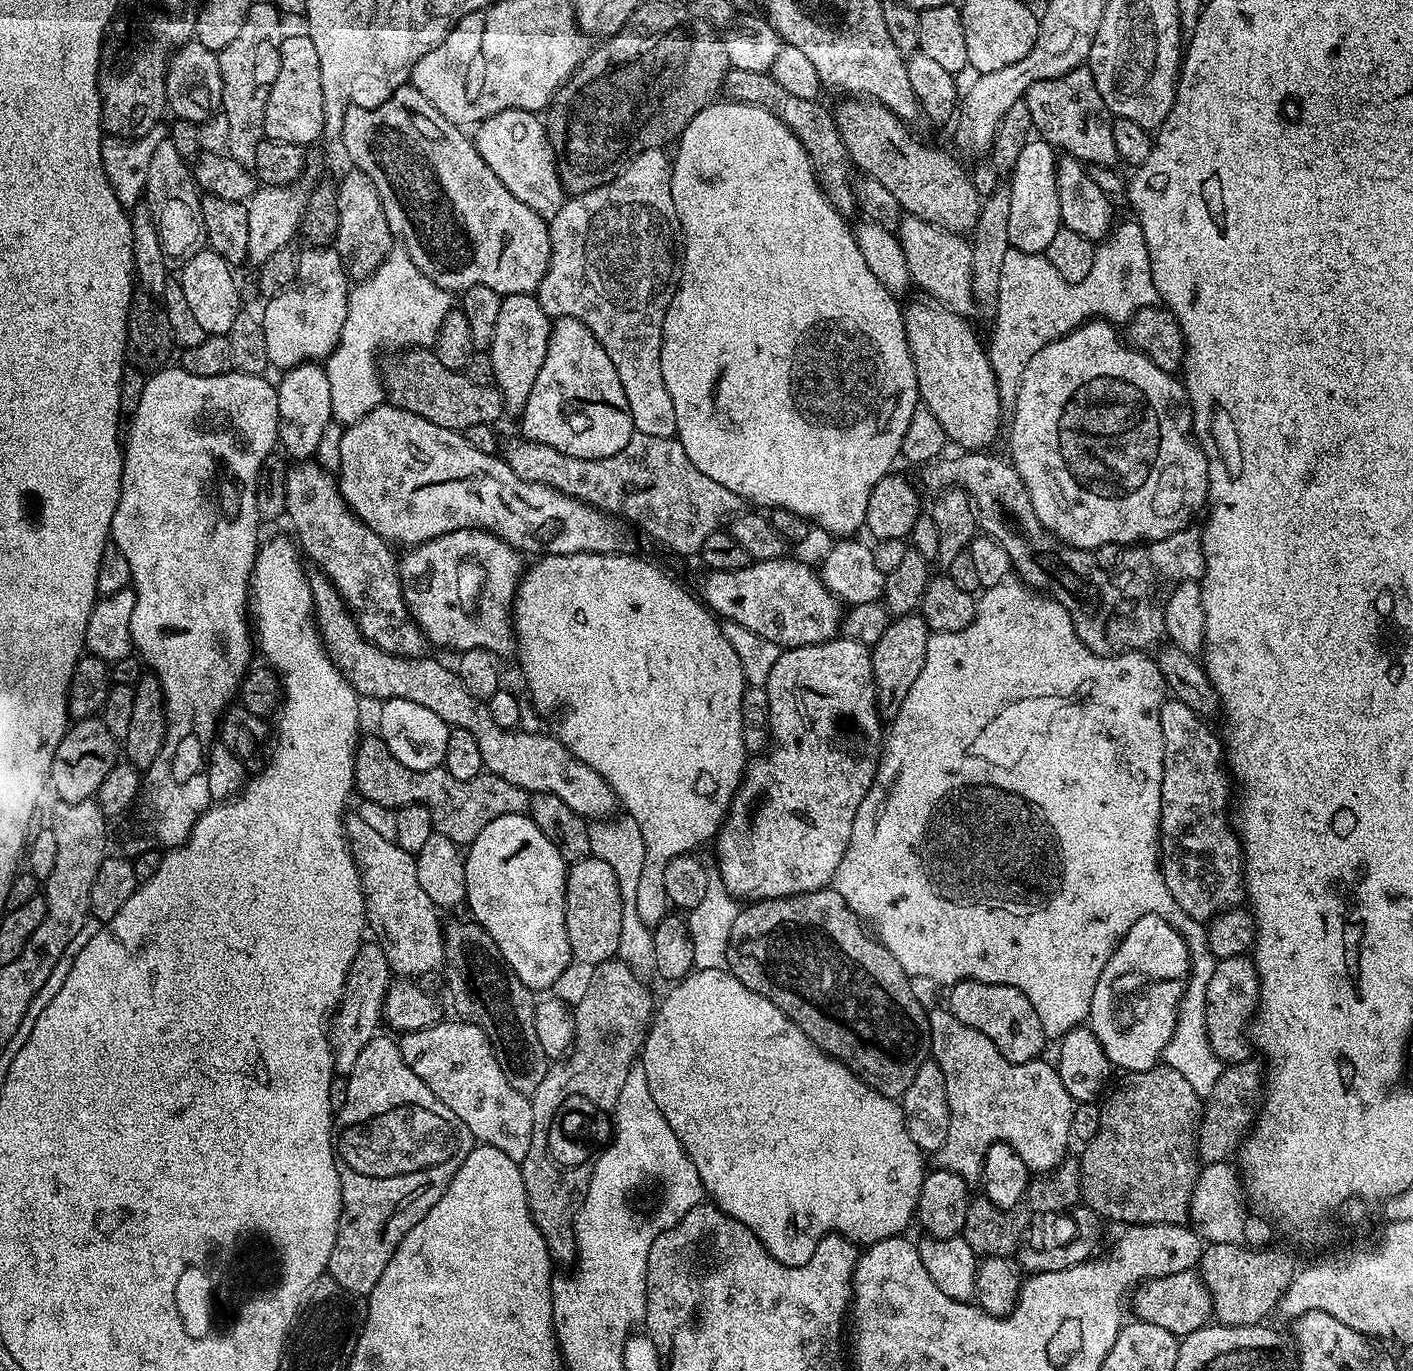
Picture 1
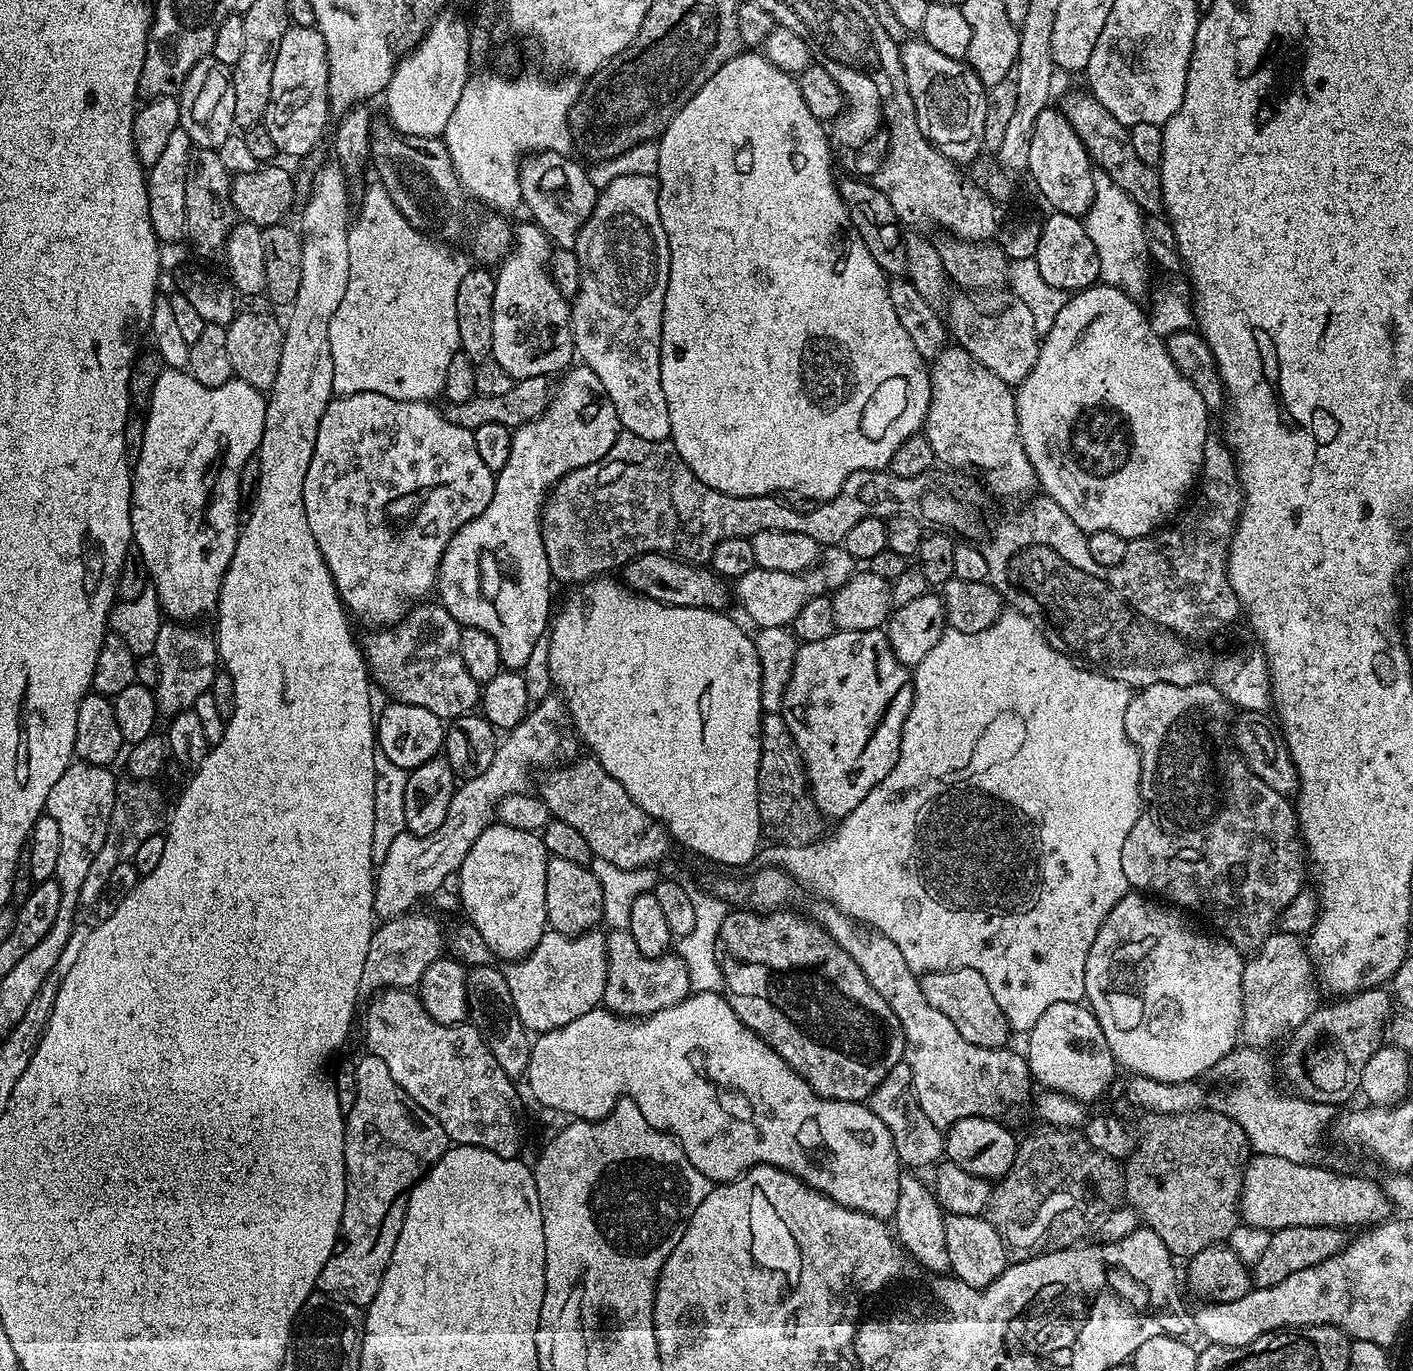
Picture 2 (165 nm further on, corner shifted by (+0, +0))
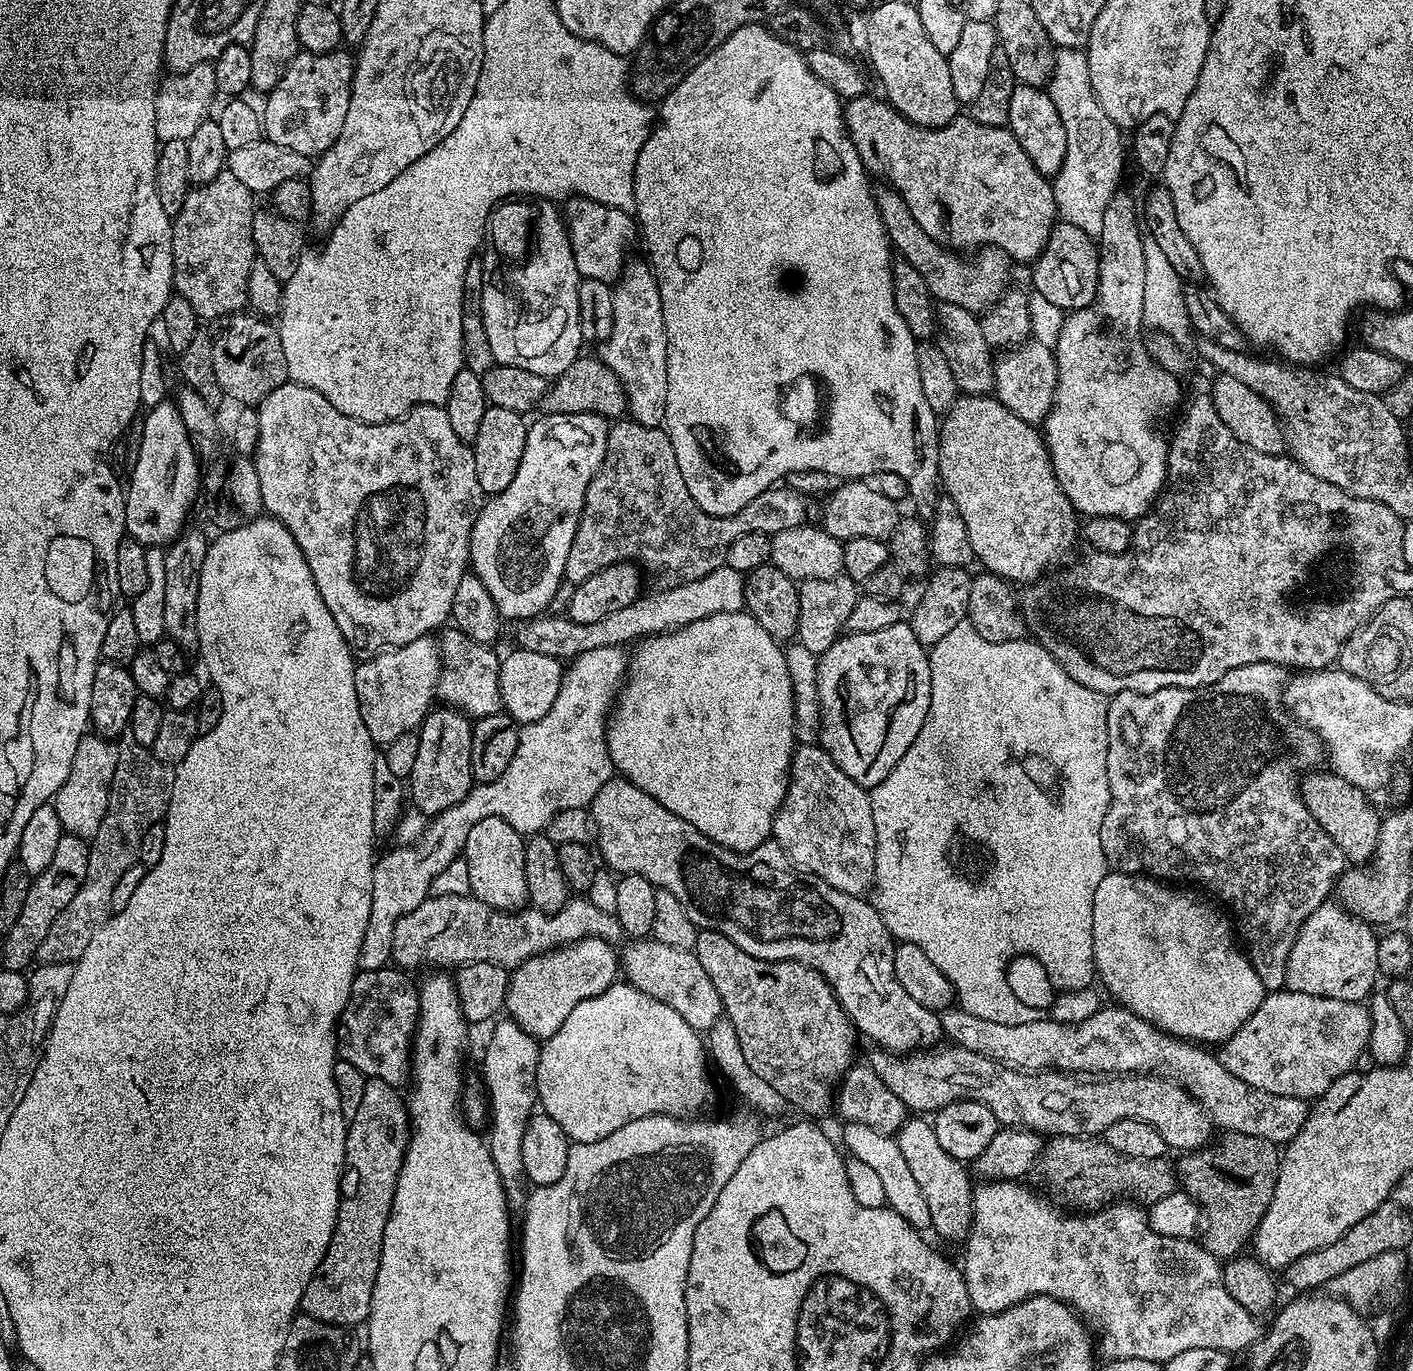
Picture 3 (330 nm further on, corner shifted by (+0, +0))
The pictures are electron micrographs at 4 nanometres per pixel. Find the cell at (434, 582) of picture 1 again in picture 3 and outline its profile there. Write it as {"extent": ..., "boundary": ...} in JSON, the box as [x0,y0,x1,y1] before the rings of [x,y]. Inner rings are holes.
{"extent":[468,412,609,622],"boundary":[[[593,412],[582,414],[544,414],[541,420],[531,421],[526,450],[522,450],[522,462],[518,474],[506,486],[504,492],[485,499],[474,522],[474,530],[468,547],[470,571],[482,578],[482,586],[490,590],[490,598],[498,606],[505,621],[523,622],[549,611],[548,603],[556,596],[564,580],[566,558],[578,530],[582,506],[586,502],[586,490],[594,474],[602,466],[608,449],[609,421]]]}

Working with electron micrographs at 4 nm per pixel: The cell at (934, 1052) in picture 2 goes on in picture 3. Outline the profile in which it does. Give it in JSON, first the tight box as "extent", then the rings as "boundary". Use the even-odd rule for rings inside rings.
{"extent":[590,778,942,1054],"boundary":[[[614,778],[610,782],[606,782],[606,786],[602,786],[602,790],[598,790],[598,794],[594,794],[590,805],[590,815],[592,817],[592,826],[594,829],[594,844],[598,849],[598,856],[601,861],[604,860],[609,869],[616,874],[638,874],[642,878],[646,878],[657,888],[665,888],[670,890],[670,894],[674,894],[674,898],[678,898],[678,902],[682,902],[682,906],[686,906],[686,914],[690,918],[690,922],[694,922],[697,929],[707,930],[709,932],[717,932],[718,934],[726,934],[726,938],[730,938],[730,942],[734,942],[734,946],[742,946],[742,950],[746,950],[746,954],[750,954],[754,958],[762,958],[763,960],[793,960],[794,962],[802,962],[806,966],[810,966],[814,970],[818,970],[826,978],[826,982],[834,990],[834,994],[838,998],[838,1002],[846,1010],[846,1014],[852,1023],[855,1024],[857,1033],[861,1037],[869,1036],[876,1043],[877,1049],[885,1052],[894,1052],[897,1054],[907,1054],[913,1050],[919,1049],[921,1045],[932,1046],[937,1043],[936,1039],[941,1039],[942,1029],[940,1026],[940,1017],[937,1013],[931,1012],[928,1008],[918,1006],[918,1002],[914,1002],[914,998],[910,998],[910,994],[906,994],[906,990],[902,990],[902,986],[896,980],[894,974],[894,940],[890,935],[888,928],[882,922],[880,913],[876,911],[871,903],[867,904],[867,899],[851,896],[842,890],[834,890],[834,886],[830,886],[826,882],[822,882],[818,877],[811,876],[803,868],[795,867],[788,856],[778,845],[775,840],[769,838],[764,843],[759,844],[754,850],[746,853],[732,852],[729,848],[724,848],[721,844],[716,844],[710,838],[706,838],[706,834],[702,834],[694,826],[690,826],[690,822],[686,822],[682,818],[678,818],[678,814],[670,814],[670,810],[666,810],[654,798],[650,798],[650,794],[646,794],[646,790],[638,790],[638,786],[634,786],[628,780],[623,778]]]}

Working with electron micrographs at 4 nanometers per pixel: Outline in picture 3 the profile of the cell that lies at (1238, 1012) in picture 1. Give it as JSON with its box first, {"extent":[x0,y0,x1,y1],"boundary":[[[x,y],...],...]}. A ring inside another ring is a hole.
{"extent":[1284,902,1381,1001],"boundary":[[[1325,902],[1306,918],[1302,930],[1296,935],[1286,962],[1284,988],[1289,992],[1326,998],[1367,1001],[1376,978],[1381,975],[1378,946],[1378,932],[1373,925],[1349,914],[1339,902]]]}

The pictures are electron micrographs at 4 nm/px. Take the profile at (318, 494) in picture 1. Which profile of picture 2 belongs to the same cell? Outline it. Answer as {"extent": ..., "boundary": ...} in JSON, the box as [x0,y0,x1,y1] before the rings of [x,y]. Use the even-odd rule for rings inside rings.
{"extent":[362,602,482,722],"boundary":[[[420,602],[415,606],[409,607],[404,619],[399,620],[397,624],[391,625],[387,630],[376,630],[371,633],[372,637],[368,641],[363,641],[362,651],[364,659],[370,669],[370,676],[373,681],[376,680],[389,692],[393,701],[401,704],[409,704],[410,706],[422,706],[422,710],[430,710],[430,714],[434,714],[439,720],[451,722],[456,720],[459,716],[469,715],[479,705],[480,694],[482,691],[481,685],[476,683],[474,678],[470,678],[470,670],[466,670],[466,666],[462,666],[462,650],[460,649],[460,629],[461,625],[455,620],[446,609],[444,605],[439,602],[433,604],[424,604],[428,602]]]}

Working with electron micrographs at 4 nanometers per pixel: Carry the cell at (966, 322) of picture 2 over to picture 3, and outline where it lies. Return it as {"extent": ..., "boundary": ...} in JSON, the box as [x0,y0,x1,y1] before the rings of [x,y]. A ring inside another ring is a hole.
{"extent":[993,339,1058,426],"boundary":[[[1029,339],[1016,348],[1001,351],[995,357],[993,368],[996,383],[994,395],[1002,402],[1002,406],[1006,406],[1006,410],[1018,414],[1018,418],[1033,426],[1039,425],[1048,417],[1056,398],[1058,378],[1056,353],[1053,349],[1042,346],[1037,340]]]}

